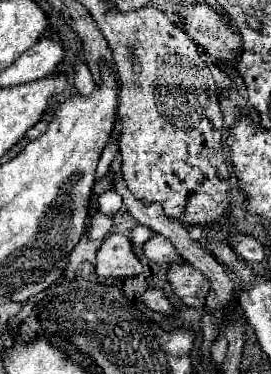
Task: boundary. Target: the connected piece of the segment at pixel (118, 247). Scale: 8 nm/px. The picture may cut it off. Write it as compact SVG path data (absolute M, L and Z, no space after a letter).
M111 233L97 251L95 273L99 277L135 277L143 271L131 241L121 233Z

